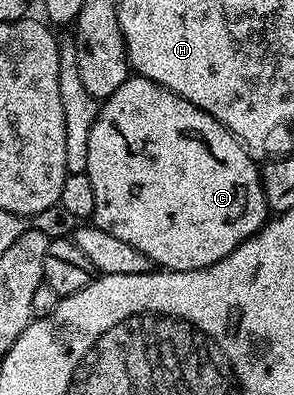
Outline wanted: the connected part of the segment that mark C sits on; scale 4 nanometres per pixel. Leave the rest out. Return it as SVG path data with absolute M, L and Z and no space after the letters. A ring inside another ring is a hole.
M134 75L116 89L107 99L101 100L98 116L88 133L88 165L84 174L88 181L92 181L92 193L96 193L96 209L92 216L93 226L104 229L104 233L112 233L112 237L120 237L120 241L128 241L132 249L140 249L149 257L151 264L168 271L195 271L204 269L208 265L216 265L236 245L240 245L248 237L252 237L268 221L268 208L264 189L262 188L262 176L259 164L254 164L254 159L246 151L242 140L236 138L234 134L226 130L220 121L213 119L204 109L192 105L184 97L180 97L174 91L169 91L164 85L160 85L151 79L145 79L143 75Z

